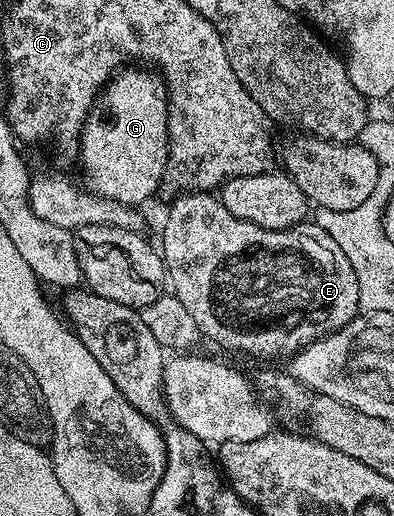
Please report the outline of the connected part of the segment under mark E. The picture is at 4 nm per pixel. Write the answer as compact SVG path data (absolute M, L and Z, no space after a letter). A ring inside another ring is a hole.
M181 192L172 201L168 209L168 218L164 221L164 245L162 244L162 256L166 270L166 281L171 292L180 300L182 307L190 311L194 323L198 323L201 334L205 338L217 341L228 349L237 349L240 353L253 353L256 357L284 357L291 358L292 354L300 352L310 343L322 339L331 333L337 333L346 323L350 323L361 312L359 303L359 291L357 276L354 269L346 259L346 254L330 239L330 235L315 223L295 225L289 229L263 229L254 223L246 223L234 219L230 211L222 204L219 196L212 193L186 193Z

